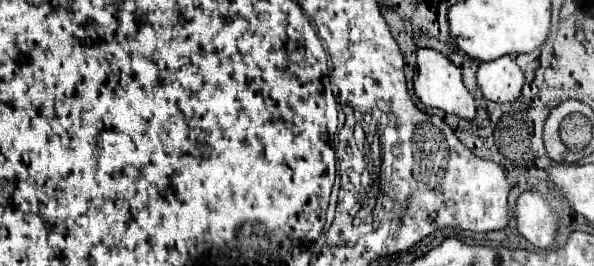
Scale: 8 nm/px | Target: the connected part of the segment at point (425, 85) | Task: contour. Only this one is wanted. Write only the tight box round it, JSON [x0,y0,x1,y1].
[413,47,475,119]

